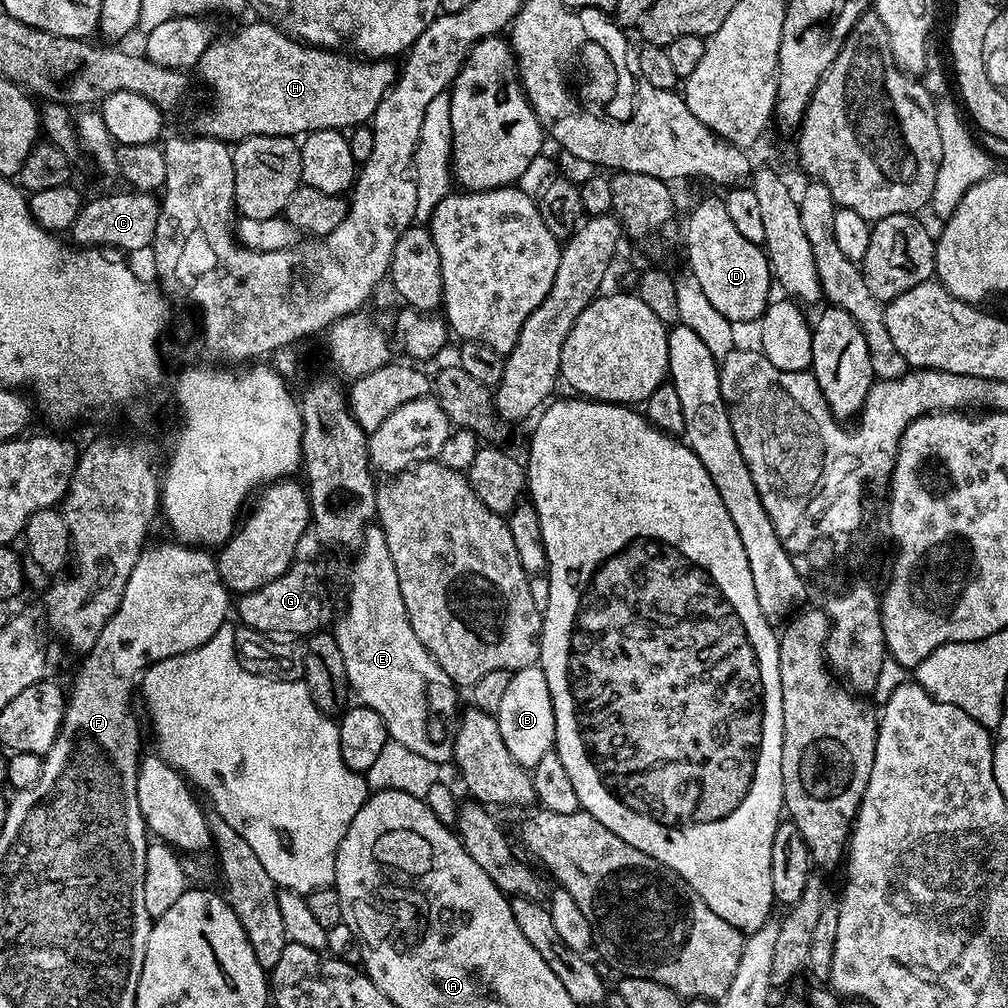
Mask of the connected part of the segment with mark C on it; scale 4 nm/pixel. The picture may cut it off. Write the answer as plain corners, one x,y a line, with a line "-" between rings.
123,191
100,196
97,200
89,199
85,203
70,229
71,239
77,245
115,248
124,254
140,252
143,248
145,251
151,245
154,226
158,226
160,200
151,192

